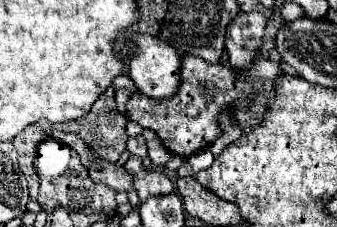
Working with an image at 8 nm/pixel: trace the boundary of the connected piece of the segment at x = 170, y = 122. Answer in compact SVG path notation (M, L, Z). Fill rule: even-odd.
M192 54L182 56L182 86L178 86L178 94L174 94L174 98L160 98L160 100L152 100L142 94L134 94L126 104L126 114L132 122L138 122L142 128L156 132L168 152L188 158L192 152L208 148L220 136L220 128L218 128L220 112L236 110L236 118L238 118L238 124L242 130L246 130L252 122L258 122L258 118L262 118L262 114L266 110L266 102L270 102L270 98L274 98L274 82L280 74L282 74L282 70L280 70L278 62L272 62L272 60L264 58L262 54L254 56L252 66L244 74L234 72L230 64L220 64L220 62L208 64L206 60L192 56ZM251 94L254 96L252 102L248 100L248 96Z

